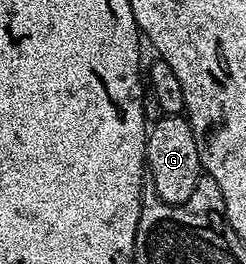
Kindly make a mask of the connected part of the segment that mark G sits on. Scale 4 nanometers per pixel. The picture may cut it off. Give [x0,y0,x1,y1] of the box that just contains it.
[145,115,203,205]

